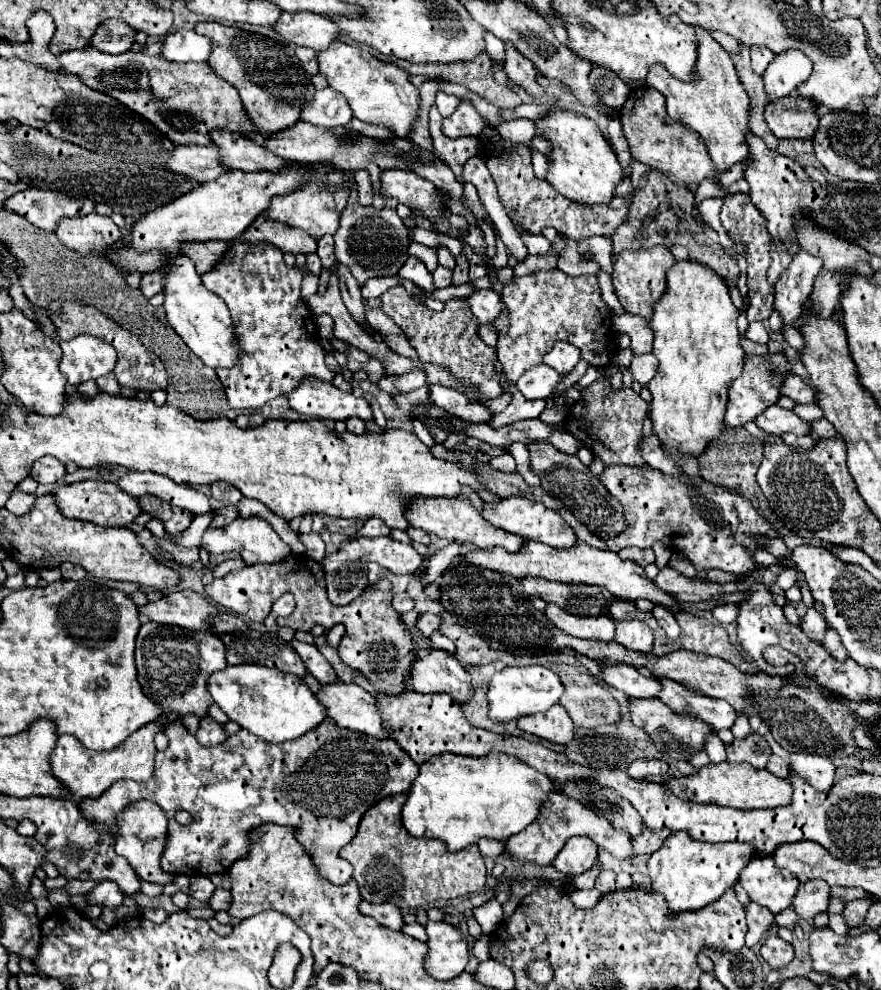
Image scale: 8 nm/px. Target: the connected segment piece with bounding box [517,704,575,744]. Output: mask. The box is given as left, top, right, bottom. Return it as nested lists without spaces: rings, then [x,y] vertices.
[[[555,704],[555,708],[551,708],[549,712],[543,712],[543,716],[519,718],[517,726],[527,734],[535,734],[549,742],[563,740],[563,744],[569,744],[573,740],[573,730],[575,730],[573,720],[559,704]]]

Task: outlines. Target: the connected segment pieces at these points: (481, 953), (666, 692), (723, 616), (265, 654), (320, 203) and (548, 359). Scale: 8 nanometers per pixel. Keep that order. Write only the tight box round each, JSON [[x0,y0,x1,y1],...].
[[473,936,489,962],[657,678,737,732],[713,604,739,624],[219,630,307,678],[265,182,349,238],[543,342,579,372]]

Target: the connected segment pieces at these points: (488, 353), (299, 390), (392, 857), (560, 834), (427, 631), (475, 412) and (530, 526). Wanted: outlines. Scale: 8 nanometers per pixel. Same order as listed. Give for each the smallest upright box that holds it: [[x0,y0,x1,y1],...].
[[381,286,503,398],[287,376,373,422],[339,794,485,910],[505,792,633,864],[417,612,443,638],[429,386,491,422],[481,496,577,548]]

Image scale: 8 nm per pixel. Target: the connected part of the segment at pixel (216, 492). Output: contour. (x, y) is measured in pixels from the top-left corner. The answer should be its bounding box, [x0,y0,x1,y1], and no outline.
[211,482,243,504]

